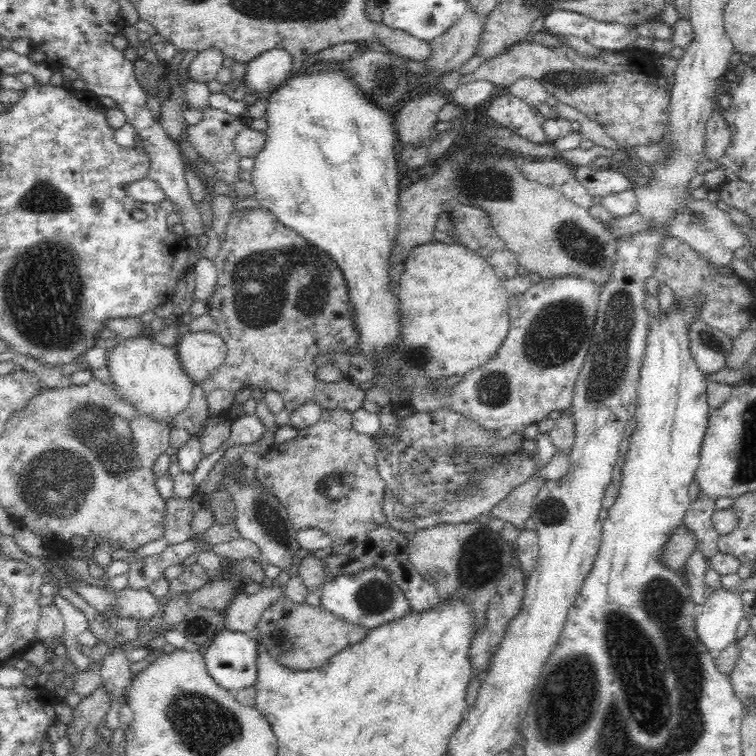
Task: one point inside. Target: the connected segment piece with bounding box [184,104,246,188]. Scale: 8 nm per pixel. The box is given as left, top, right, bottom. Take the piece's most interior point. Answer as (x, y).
(212, 137)

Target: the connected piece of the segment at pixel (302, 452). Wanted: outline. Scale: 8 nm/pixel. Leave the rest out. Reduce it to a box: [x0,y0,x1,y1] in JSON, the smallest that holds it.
[255,408,387,553]

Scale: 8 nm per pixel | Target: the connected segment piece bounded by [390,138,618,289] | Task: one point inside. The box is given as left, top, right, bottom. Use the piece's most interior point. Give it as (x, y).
(550, 235)

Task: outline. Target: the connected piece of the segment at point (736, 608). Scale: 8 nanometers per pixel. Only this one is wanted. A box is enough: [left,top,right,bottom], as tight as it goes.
[695,587,745,659]

